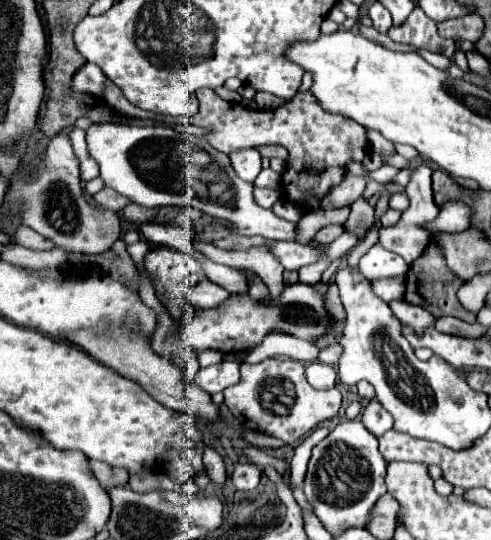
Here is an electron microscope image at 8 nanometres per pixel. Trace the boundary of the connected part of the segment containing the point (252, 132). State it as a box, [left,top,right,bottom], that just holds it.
[188,88,368,204]

